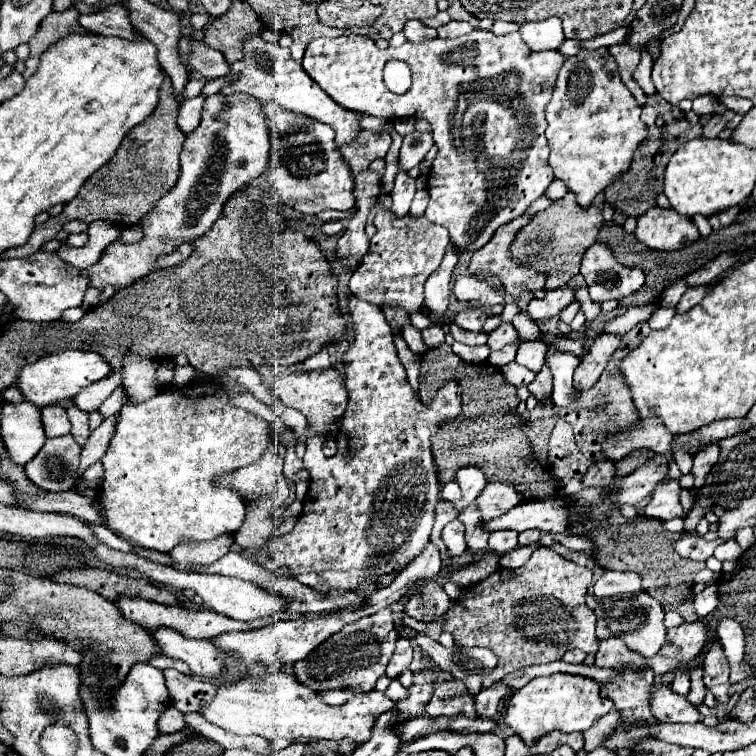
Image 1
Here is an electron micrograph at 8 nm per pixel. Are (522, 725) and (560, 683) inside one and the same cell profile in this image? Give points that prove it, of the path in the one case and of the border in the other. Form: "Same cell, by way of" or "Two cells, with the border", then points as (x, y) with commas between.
Same cell, by way of (538, 706)

